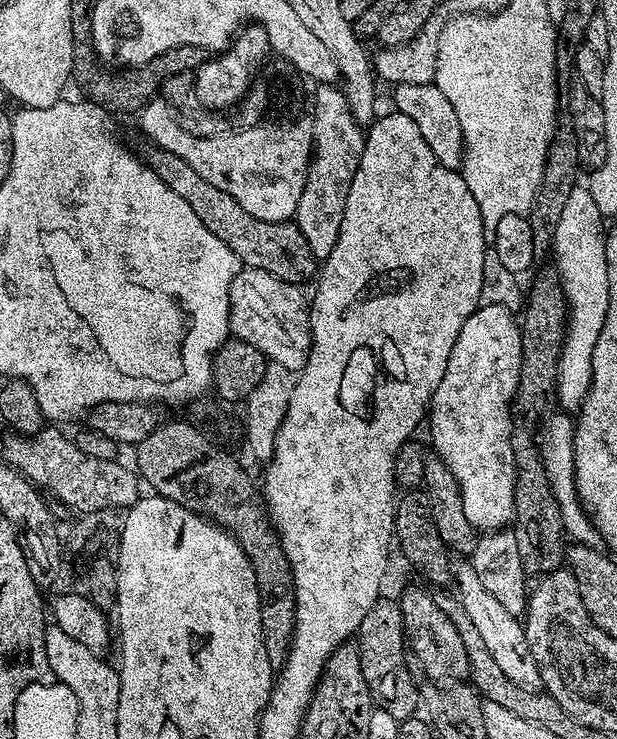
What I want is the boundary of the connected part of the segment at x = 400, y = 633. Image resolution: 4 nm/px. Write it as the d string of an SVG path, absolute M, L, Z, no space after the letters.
M381 598L374 602L374 606L370 606L370 610L366 610L366 618L362 618L358 633L358 643L362 658L362 678L366 678L373 705L386 710L386 714L398 721L417 715L422 704L422 692L419 687L416 689L412 672L408 669L410 652L406 647L399 599Z

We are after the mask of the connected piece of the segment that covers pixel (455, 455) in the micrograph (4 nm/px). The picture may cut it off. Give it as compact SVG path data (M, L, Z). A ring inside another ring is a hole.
M481 304L466 322L462 322L462 330L458 334L458 342L454 342L454 350L450 350L450 362L446 362L446 374L442 374L442 382L438 382L438 390L434 390L434 398L426 413L426 428L432 431L431 451L440 457L442 463L454 474L462 494L462 510L466 510L466 518L476 530L500 530L511 525L514 510L514 496L516 494L516 463L512 449L512 397L516 394L516 387L520 381L520 363L522 354L522 328L514 317L513 309L504 308L500 304Z

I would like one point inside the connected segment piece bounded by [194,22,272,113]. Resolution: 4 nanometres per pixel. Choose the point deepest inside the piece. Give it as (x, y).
(222, 82)

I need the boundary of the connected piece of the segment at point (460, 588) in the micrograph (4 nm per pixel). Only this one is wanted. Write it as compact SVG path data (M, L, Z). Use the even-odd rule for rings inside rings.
M460 558L453 563L452 578L454 592L460 605L466 610L467 616L474 621L474 627L480 631L481 637L486 642L486 650L490 650L490 658L494 658L494 662L502 670L502 674L506 674L506 678L510 678L510 682L514 682L518 686L533 690L539 689L541 682L538 662L534 662L530 642L526 642L521 617L510 614L506 610L506 606L501 606L487 592L486 586L482 586L482 582L478 582L478 574L474 574L474 566L467 559Z

